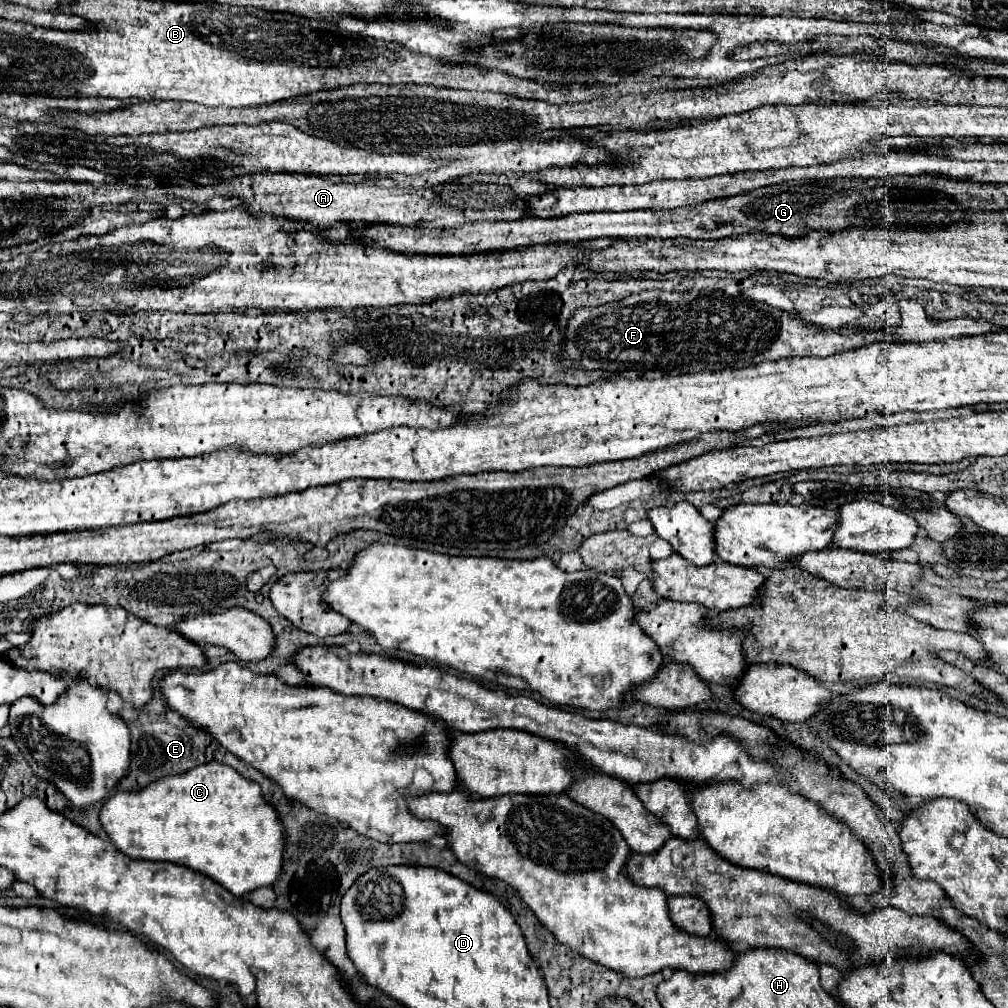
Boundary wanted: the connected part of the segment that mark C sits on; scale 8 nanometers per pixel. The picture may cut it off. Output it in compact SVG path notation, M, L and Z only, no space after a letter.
M216 761L136 793L116 793L102 805L100 821L124 855L198 869L236 897L272 885L282 875L286 827L278 811L262 797L258 783Z

